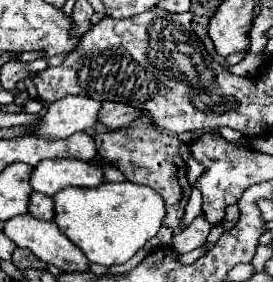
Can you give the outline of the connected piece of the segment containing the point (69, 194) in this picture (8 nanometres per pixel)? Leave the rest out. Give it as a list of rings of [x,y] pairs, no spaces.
[[[104,182],[96,188],[64,188],[54,194],[54,222],[90,262],[112,266],[128,262],[162,226],[166,214],[158,192],[132,182]]]

